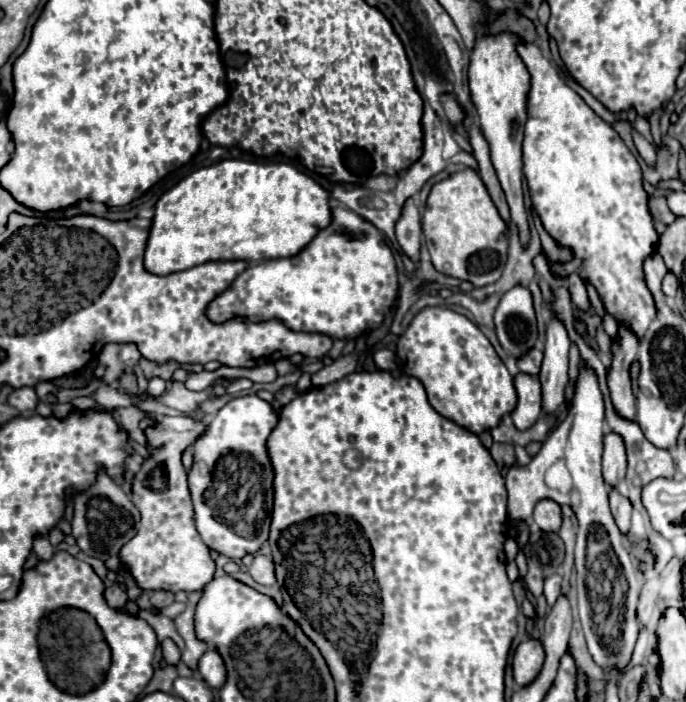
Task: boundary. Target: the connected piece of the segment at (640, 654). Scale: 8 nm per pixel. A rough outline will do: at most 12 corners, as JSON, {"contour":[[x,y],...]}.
{"contour":[[647,626],[639,636],[625,673],[642,663],[644,653],[654,647],[654,633]]}

